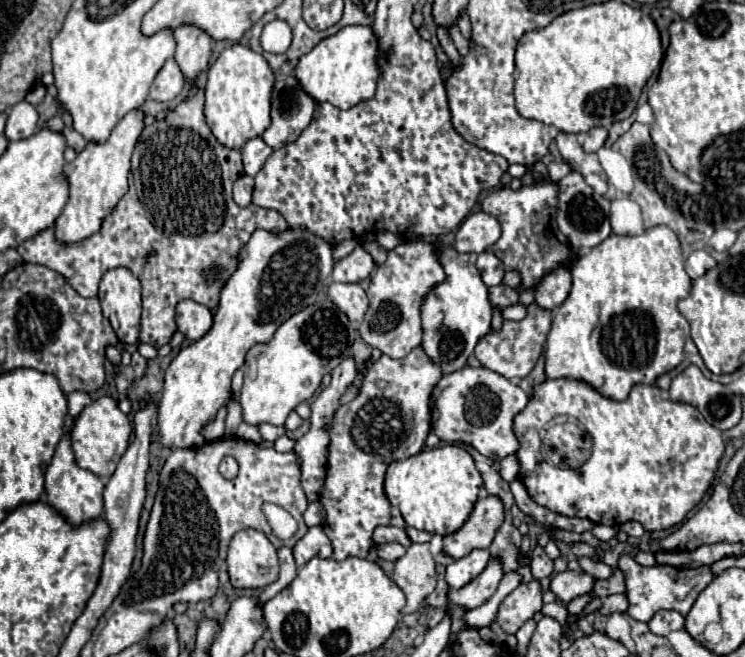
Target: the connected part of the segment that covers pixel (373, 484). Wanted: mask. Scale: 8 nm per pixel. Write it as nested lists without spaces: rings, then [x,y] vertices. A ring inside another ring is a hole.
[[[415,347],[405,359],[389,359],[387,355],[381,355],[363,377],[359,395],[351,403],[337,409],[329,433],[331,443],[327,457],[327,479],[319,499],[325,507],[323,529],[333,543],[333,559],[367,557],[367,551],[373,545],[371,541],[373,529],[379,525],[389,525],[391,503],[383,491],[385,471],[393,461],[417,455],[425,447],[425,439],[431,431],[431,391],[441,377],[443,377],[441,367],[437,367],[437,363],[433,363],[425,355],[423,347]],[[379,379],[387,383],[383,389],[375,385]]]

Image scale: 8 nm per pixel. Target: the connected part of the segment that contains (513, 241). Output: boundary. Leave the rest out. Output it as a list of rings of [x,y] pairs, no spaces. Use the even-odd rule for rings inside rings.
[[[541,181],[529,187],[521,187],[519,191],[511,191],[509,187],[493,189],[489,197],[481,201],[481,207],[485,213],[491,213],[501,221],[503,235],[495,243],[493,253],[505,261],[509,271],[515,269],[521,273],[521,289],[535,287],[541,281],[541,277],[549,273],[553,267],[579,257],[571,250],[567,238],[562,233],[559,232],[559,236],[553,235],[549,229],[551,217],[557,209],[557,187],[553,181]]]

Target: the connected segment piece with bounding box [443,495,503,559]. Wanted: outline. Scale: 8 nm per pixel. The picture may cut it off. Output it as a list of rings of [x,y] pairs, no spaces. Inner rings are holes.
[[[487,495],[475,503],[471,517],[459,531],[443,537],[443,551],[453,559],[461,559],[473,549],[489,549],[501,523],[503,503],[497,495]]]

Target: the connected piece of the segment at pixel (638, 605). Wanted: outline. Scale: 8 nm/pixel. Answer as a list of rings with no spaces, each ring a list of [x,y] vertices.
[[[621,555],[619,569],[625,575],[625,587],[627,587],[627,615],[637,621],[649,621],[659,609],[675,609],[683,617],[693,607],[697,595],[713,581],[713,571],[709,565],[697,567],[697,569],[677,569],[669,565],[655,565],[655,567],[641,567],[633,561],[629,555]]]

